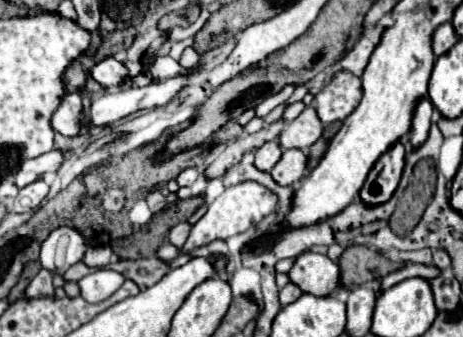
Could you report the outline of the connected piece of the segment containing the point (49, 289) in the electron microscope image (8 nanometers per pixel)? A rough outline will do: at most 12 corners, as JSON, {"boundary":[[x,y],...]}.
{"boundary":[[47,270],[29,282],[25,298],[51,298],[55,294]]}

